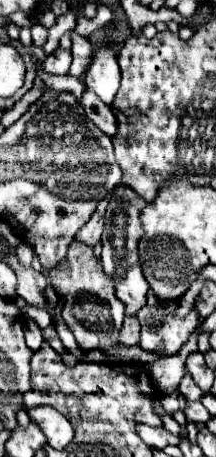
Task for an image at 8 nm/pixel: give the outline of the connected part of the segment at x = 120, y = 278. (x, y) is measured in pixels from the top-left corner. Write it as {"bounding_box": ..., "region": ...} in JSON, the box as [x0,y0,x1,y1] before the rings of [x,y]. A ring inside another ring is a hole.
{"bounding_box":[102,184,150,316],"region":[[[120,184],[108,204],[106,210],[106,226],[104,226],[104,234],[102,234],[102,266],[106,270],[106,274],[110,274],[110,278],[114,280],[116,286],[116,298],[122,300],[126,304],[126,316],[136,316],[138,310],[146,304],[146,294],[150,290],[142,268],[140,268],[140,260],[138,260],[138,240],[142,236],[142,226],[140,226],[140,210],[146,206],[144,198],[138,198],[138,194],[134,194],[134,190],[130,190],[130,186]]]}

